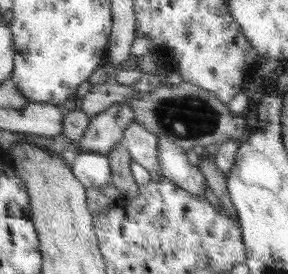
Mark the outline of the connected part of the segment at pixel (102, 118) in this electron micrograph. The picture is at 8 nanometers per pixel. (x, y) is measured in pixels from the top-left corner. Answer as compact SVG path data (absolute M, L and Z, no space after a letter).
M126 102L114 103L104 112L94 115L79 140L79 152L94 151L107 155L114 145L122 143L124 129L127 124L130 124L130 121L134 120L134 116L133 108Z

